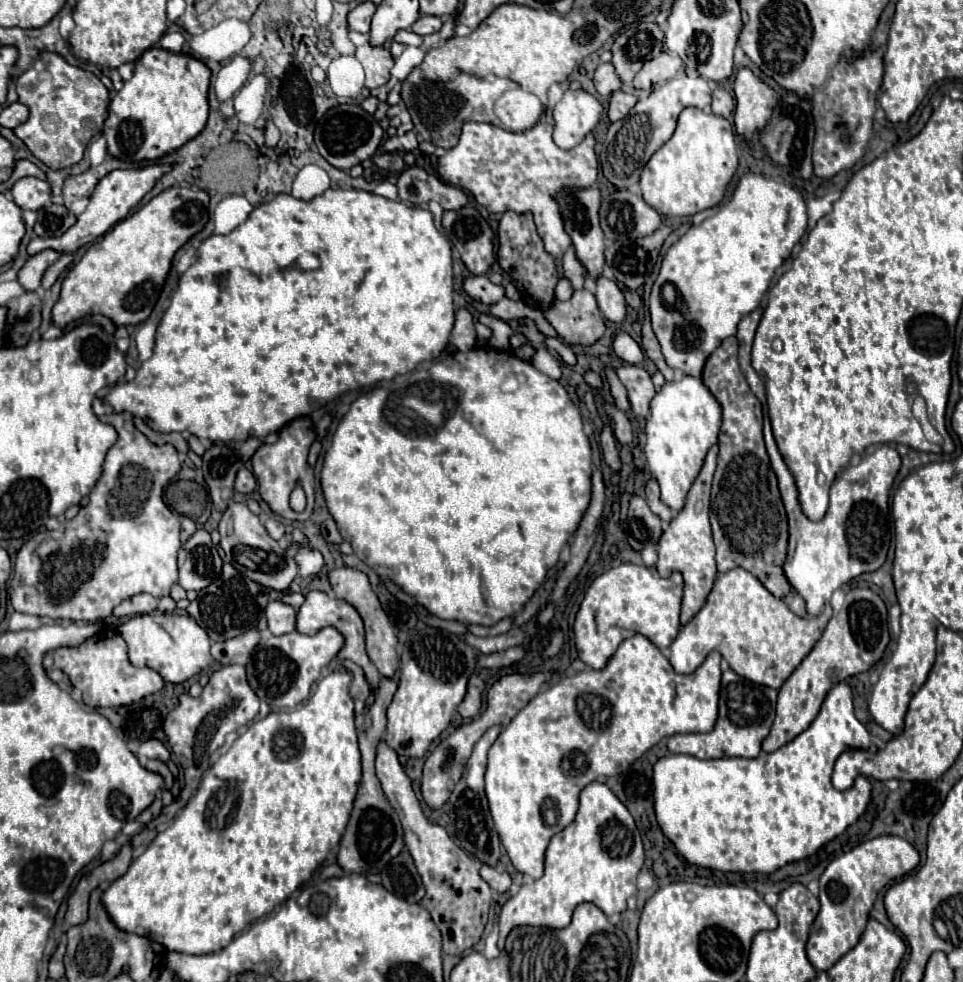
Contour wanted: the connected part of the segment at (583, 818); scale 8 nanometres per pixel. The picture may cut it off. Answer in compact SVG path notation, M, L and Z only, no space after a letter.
M600 781L588 783L580 791L576 819L550 839L550 845L546 849L544 875L530 885L522 885L520 891L504 903L498 917L498 947L504 947L506 935L518 925L550 929L568 927L572 911L580 903L594 903L606 915L626 911L628 897L636 895L636 875L642 865L642 837L630 811L618 801L608 785Z

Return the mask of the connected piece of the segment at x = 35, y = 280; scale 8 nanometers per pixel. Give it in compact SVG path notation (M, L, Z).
M40 251L38 255L32 255L24 267L18 271L18 283L26 289L26 291L36 291L40 287L42 275L44 271L58 259L60 255L56 251Z

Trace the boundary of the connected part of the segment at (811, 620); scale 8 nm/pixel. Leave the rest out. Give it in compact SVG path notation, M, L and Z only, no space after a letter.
M734 567L716 577L704 607L680 629L670 645L670 665L676 673L692 673L702 665L710 651L718 651L738 675L780 689L794 667L798 667L820 639L828 619L828 613L818 617L794 615L786 603L770 595L754 575L742 567Z

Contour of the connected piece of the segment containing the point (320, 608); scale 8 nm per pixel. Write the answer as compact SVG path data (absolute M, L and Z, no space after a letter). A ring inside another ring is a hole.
M310 591L310 593L306 595L304 605L298 609L296 629L298 629L300 633L306 633L306 635L308 635L308 633L316 633L318 629L328 627L328 625L336 627L336 629L344 635L344 639L346 639L346 647L344 647L346 659L354 661L356 665L360 665L360 667L364 669L364 675L366 675L366 681L368 681L370 689L376 691L378 681L380 681L380 673L378 673L378 669L374 667L374 663L372 663L372 661L368 659L368 655L366 655L366 647L364 647L364 625L362 625L362 619L360 619L358 611L356 611L350 603L346 603L346 601L342 601L342 599L330 597L330 595L322 593L322 591Z

